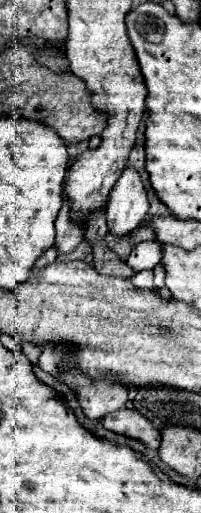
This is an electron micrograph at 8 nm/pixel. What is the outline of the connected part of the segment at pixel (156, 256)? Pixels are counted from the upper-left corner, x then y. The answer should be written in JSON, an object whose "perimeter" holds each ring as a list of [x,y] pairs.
{"perimeter":[[[140,242],[130,258],[128,258],[128,266],[136,272],[140,270],[152,270],[162,258],[162,252],[160,252],[160,244],[158,242]]]}

